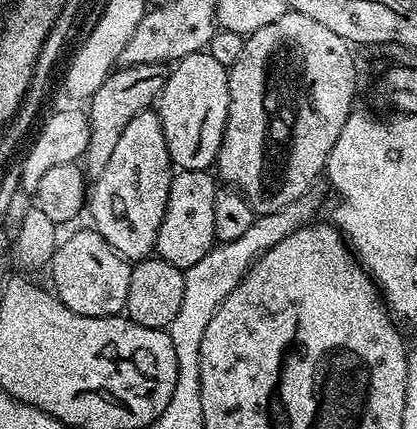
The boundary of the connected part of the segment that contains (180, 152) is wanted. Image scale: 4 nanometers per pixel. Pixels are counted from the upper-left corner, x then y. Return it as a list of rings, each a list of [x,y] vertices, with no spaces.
[[[205,51],[182,57],[168,72],[163,92],[157,98],[157,112],[172,166],[210,170],[218,162],[229,115],[228,72],[228,66],[217,63],[217,59]]]

